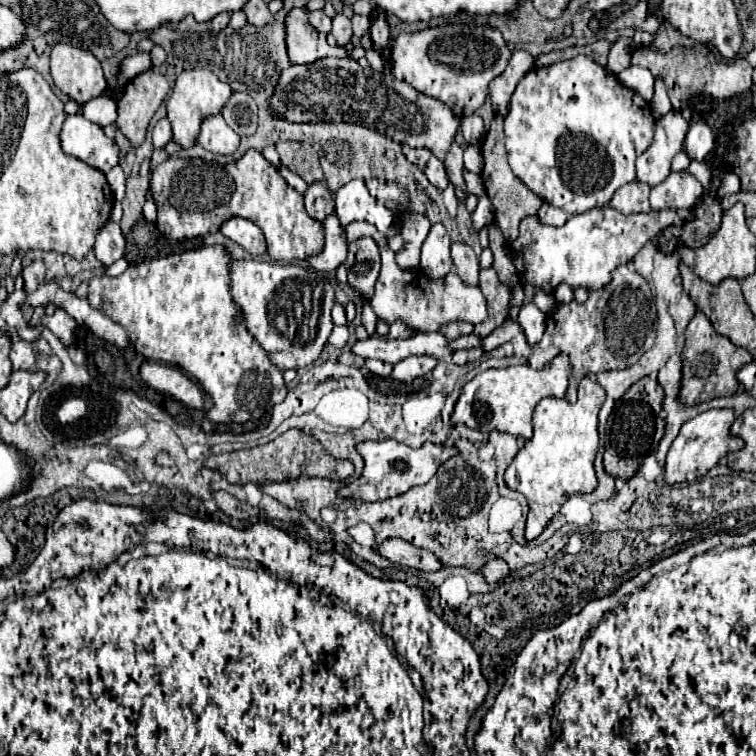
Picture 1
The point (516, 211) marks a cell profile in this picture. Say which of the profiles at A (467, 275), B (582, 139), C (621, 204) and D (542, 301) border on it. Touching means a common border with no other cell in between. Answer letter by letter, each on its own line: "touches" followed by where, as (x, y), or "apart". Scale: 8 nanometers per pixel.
A: apart
B: touches (513, 171)
C: apart
D: apart

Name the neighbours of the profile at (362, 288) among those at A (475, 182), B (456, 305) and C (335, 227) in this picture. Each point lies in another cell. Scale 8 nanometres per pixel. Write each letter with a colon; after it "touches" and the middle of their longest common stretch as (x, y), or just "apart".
A: apart
B: touches (379, 258)
C: touches (347, 253)

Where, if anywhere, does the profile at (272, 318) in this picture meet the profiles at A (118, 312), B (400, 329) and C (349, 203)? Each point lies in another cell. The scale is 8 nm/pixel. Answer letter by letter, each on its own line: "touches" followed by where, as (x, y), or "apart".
A: touches (245, 323)
B: apart
C: apart

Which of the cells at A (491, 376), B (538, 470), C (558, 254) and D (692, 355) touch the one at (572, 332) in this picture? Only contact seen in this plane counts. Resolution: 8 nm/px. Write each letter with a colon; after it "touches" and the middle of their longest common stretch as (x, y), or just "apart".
A: touches (550, 360)
B: touches (577, 389)
C: touches (611, 277)
D: apart

